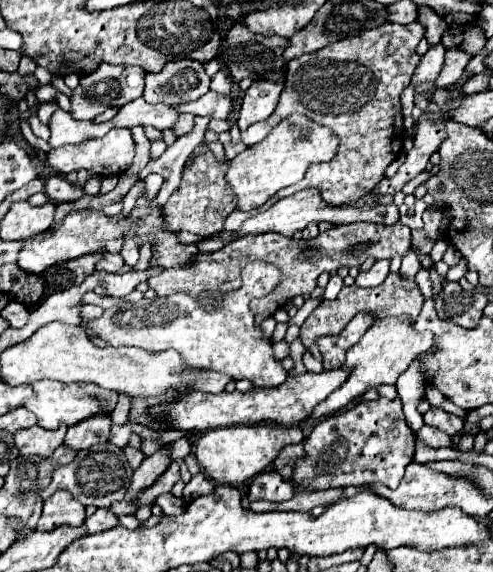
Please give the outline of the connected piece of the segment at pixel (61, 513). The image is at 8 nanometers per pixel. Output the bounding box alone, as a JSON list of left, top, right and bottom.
[37,491,85,531]

